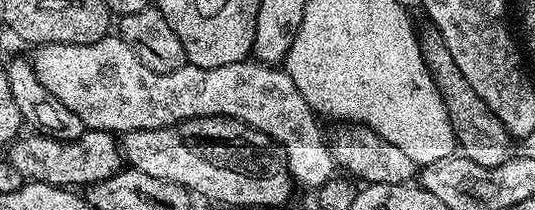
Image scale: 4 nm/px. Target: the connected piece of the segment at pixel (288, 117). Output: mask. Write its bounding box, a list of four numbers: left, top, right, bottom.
[32,36,335,188]

